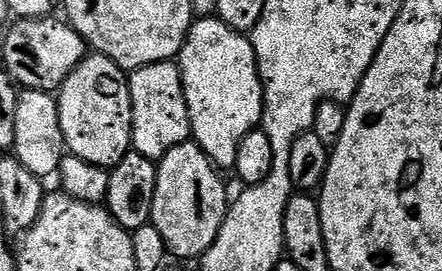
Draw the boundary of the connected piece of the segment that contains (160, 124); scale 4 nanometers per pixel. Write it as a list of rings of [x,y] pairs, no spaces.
[[[172,60],[146,64],[128,74],[128,87],[132,97],[132,129],[139,137],[141,134],[148,138],[148,142],[135,143],[135,153],[153,160],[164,158],[178,140],[187,139],[192,132],[179,65]]]

